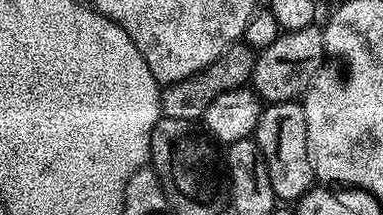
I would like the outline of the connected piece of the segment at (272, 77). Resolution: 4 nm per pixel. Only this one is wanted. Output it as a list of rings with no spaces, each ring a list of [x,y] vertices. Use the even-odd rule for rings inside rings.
[[[314,24],[302,30],[286,30],[275,40],[275,44],[257,54],[251,79],[252,89],[257,91],[258,98],[269,104],[300,99],[325,60],[325,36],[320,25]]]

